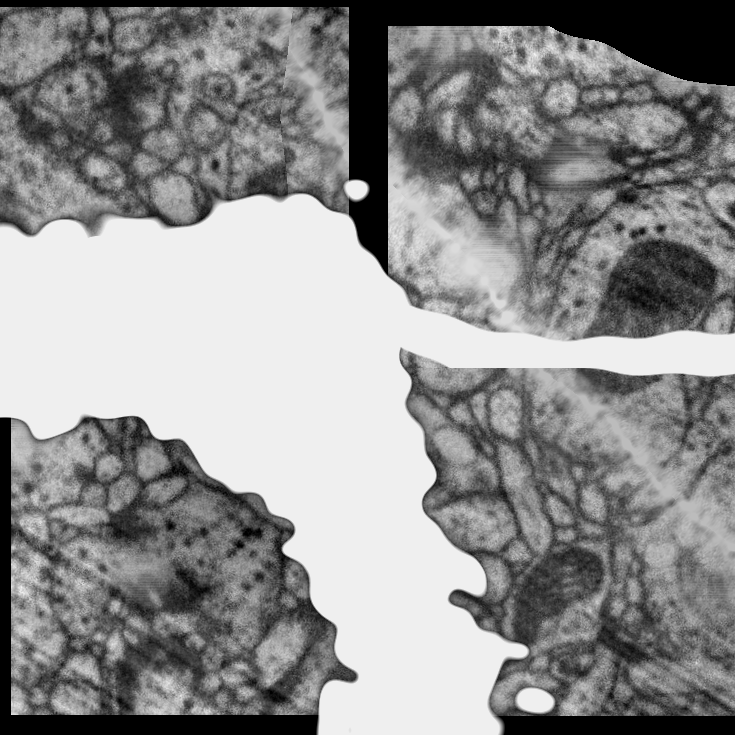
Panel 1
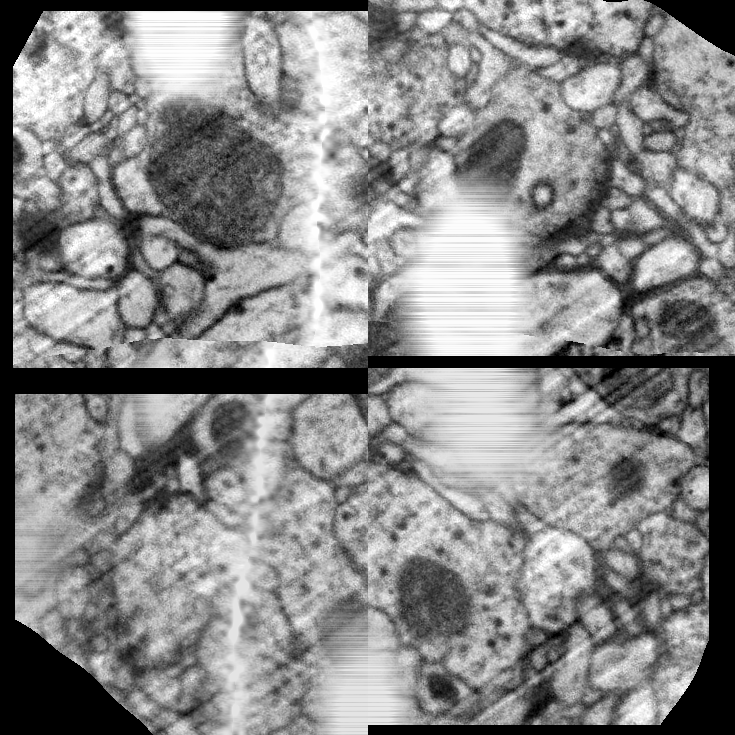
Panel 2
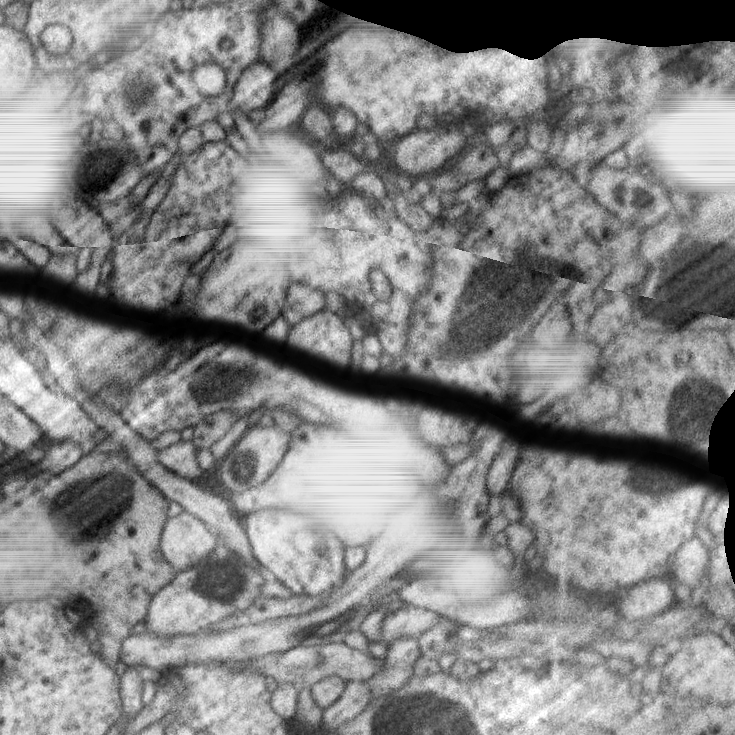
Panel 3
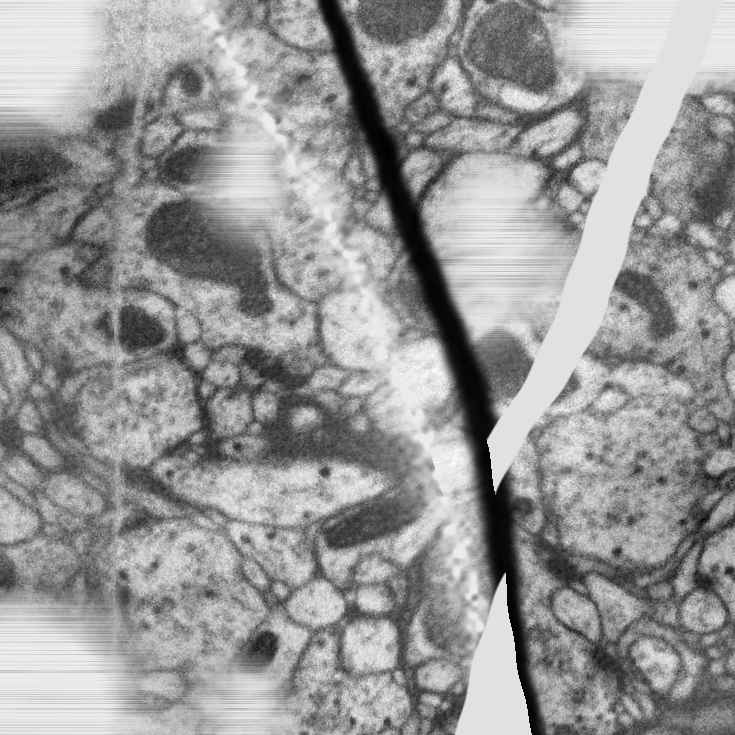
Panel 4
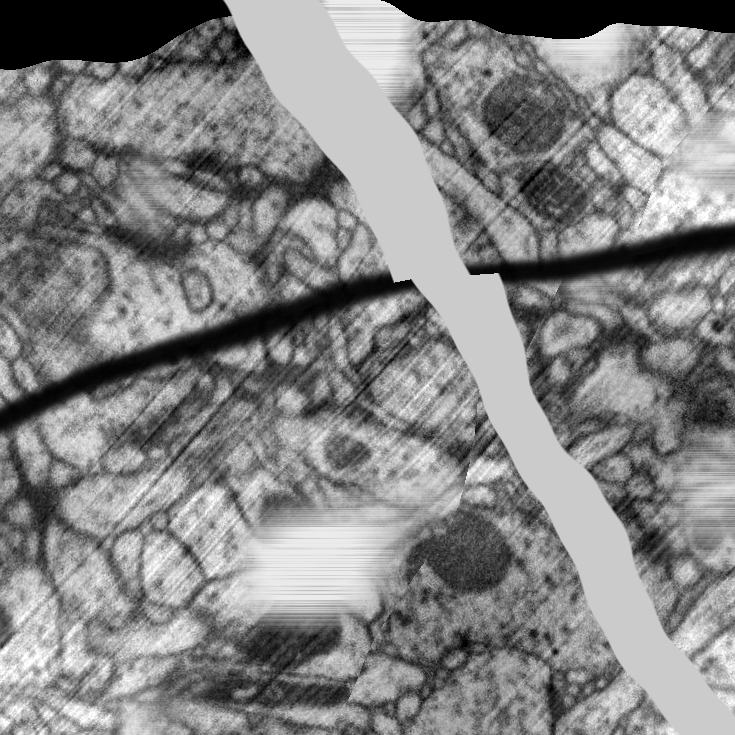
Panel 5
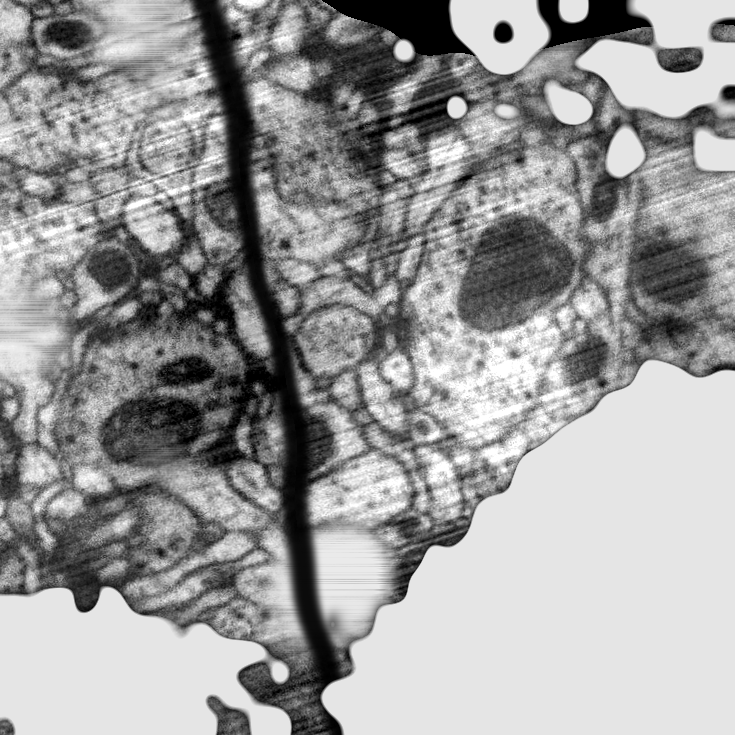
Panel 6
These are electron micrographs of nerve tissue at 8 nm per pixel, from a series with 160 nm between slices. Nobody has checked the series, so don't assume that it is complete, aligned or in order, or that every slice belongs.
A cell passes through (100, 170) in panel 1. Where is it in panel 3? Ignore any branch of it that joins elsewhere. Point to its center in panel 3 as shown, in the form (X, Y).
(34, 226)

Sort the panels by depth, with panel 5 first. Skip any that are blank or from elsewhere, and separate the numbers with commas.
5, 3, 1, 6, 2, 4

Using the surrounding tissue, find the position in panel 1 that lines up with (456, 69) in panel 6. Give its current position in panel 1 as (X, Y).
(579, 119)

